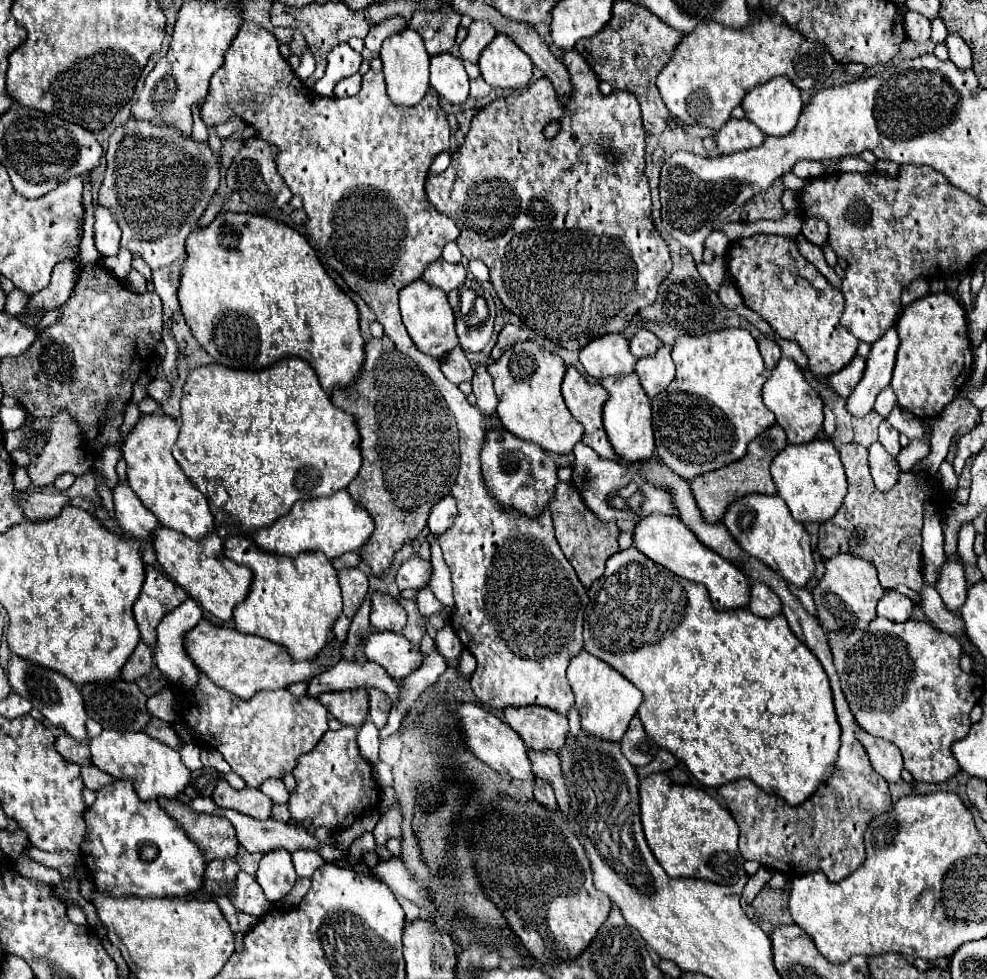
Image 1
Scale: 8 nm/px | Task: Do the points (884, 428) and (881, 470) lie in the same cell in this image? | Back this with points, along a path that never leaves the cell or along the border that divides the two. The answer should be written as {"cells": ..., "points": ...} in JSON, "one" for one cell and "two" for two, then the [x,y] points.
{"cells":"two","points":[[878,440],[879,443],[881,443],[881,445],[883,445],[883,447],[890,453],[890,456],[897,458]]}

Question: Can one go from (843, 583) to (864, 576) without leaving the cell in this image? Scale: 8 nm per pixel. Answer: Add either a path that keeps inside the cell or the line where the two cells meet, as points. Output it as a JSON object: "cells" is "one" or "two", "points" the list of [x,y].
{"cells":"one","points":[[854,578]]}

